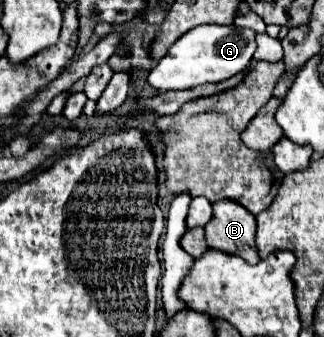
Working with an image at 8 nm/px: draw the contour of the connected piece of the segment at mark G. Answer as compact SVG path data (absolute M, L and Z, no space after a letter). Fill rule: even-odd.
M205 24L183 34L169 52L159 60L159 64L149 74L149 84L161 92L165 90L187 90L205 82L221 82L227 80L247 68L257 50L255 42L257 32L251 28L237 26L219 26Z

